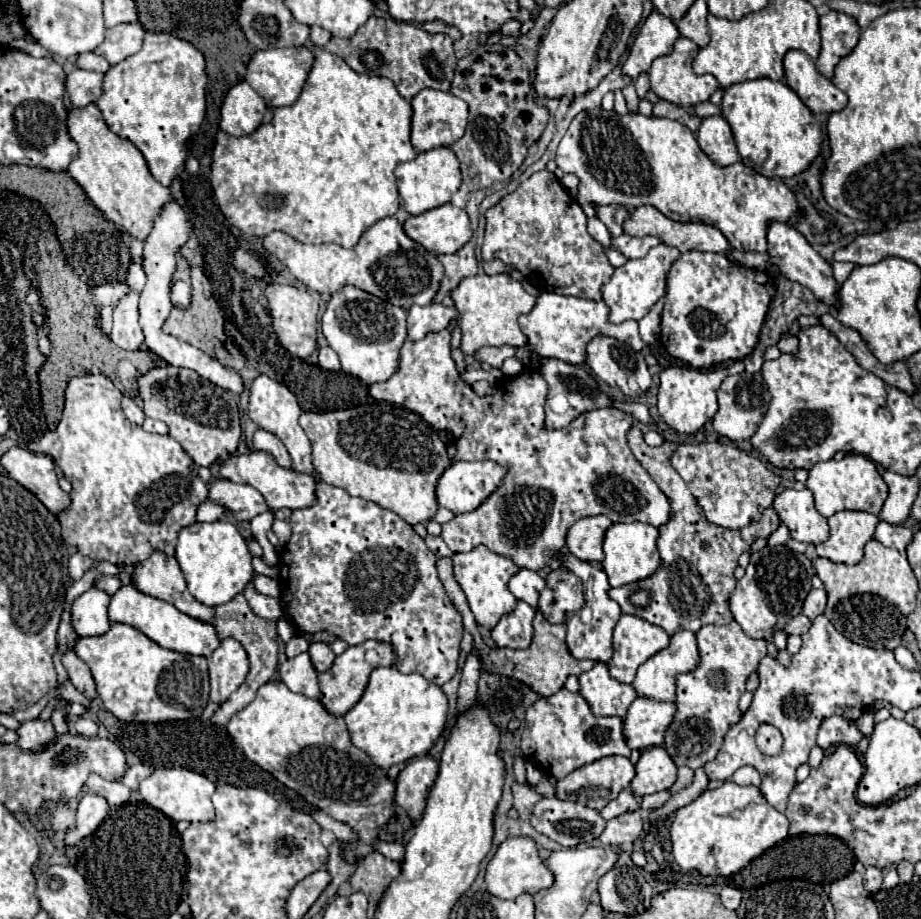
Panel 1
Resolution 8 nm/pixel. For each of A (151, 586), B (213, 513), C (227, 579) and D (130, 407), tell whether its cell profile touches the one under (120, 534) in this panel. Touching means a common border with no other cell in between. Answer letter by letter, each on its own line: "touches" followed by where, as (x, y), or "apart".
A: touches (154, 551)
B: touches (198, 507)
C: touches (177, 535)
D: touches (125, 414)

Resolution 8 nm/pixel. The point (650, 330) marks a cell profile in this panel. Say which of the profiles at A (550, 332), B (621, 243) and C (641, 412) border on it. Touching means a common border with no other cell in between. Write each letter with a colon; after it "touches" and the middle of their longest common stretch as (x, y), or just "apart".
A: touches (639, 335)
B: apart
C: apart

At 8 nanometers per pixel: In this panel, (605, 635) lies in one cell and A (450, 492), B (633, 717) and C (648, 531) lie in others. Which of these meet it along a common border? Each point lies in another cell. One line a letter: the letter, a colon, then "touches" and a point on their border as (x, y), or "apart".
A: apart
B: apart
C: touches (606, 577)

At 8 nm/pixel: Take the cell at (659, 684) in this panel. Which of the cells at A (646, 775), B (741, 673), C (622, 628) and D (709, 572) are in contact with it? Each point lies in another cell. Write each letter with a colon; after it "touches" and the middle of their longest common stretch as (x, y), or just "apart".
A: apart
B: touches (689, 670)
C: touches (650, 657)
D: touches (683, 629)

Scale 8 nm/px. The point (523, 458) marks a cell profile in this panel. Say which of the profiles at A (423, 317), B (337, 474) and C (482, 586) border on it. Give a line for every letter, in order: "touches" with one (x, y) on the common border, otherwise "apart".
A: touches (426, 335)
B: touches (410, 410)
C: touches (491, 551)

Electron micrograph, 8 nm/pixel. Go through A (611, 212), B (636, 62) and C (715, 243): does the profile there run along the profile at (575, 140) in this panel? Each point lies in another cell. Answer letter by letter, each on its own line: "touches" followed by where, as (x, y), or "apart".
A: touches (614, 204)
B: apart
C: touches (686, 221)

